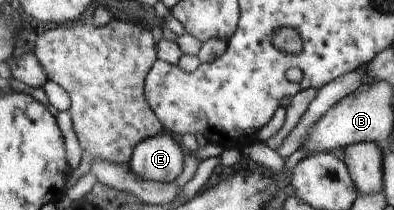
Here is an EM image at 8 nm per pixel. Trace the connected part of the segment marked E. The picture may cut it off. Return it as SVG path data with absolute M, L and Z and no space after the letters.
M172 136L145 139L132 152L128 165L135 176L147 182L172 183L183 172L185 153Z

